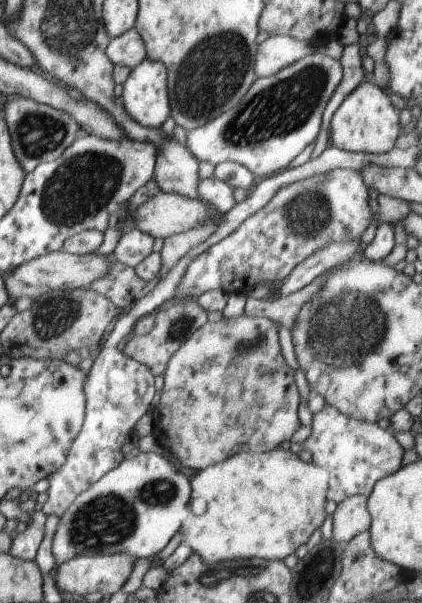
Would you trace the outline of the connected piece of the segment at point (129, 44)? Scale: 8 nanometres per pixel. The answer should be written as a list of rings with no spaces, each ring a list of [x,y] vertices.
[[[135,28],[121,36],[111,38],[106,53],[113,65],[129,68],[135,68],[146,58],[144,42]]]

